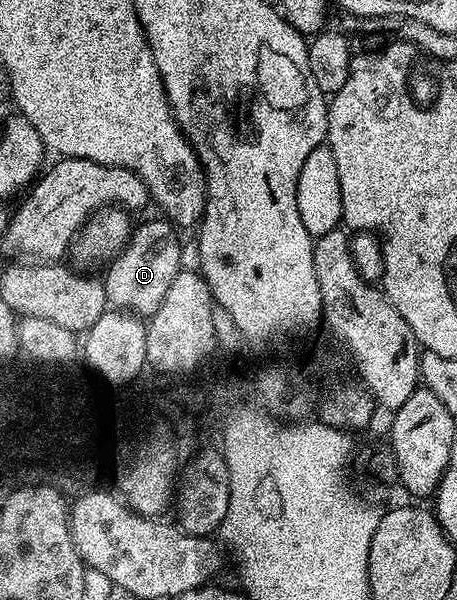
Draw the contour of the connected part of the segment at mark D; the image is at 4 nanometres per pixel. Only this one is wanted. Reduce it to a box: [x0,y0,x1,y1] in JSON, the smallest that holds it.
[102,218,184,318]

